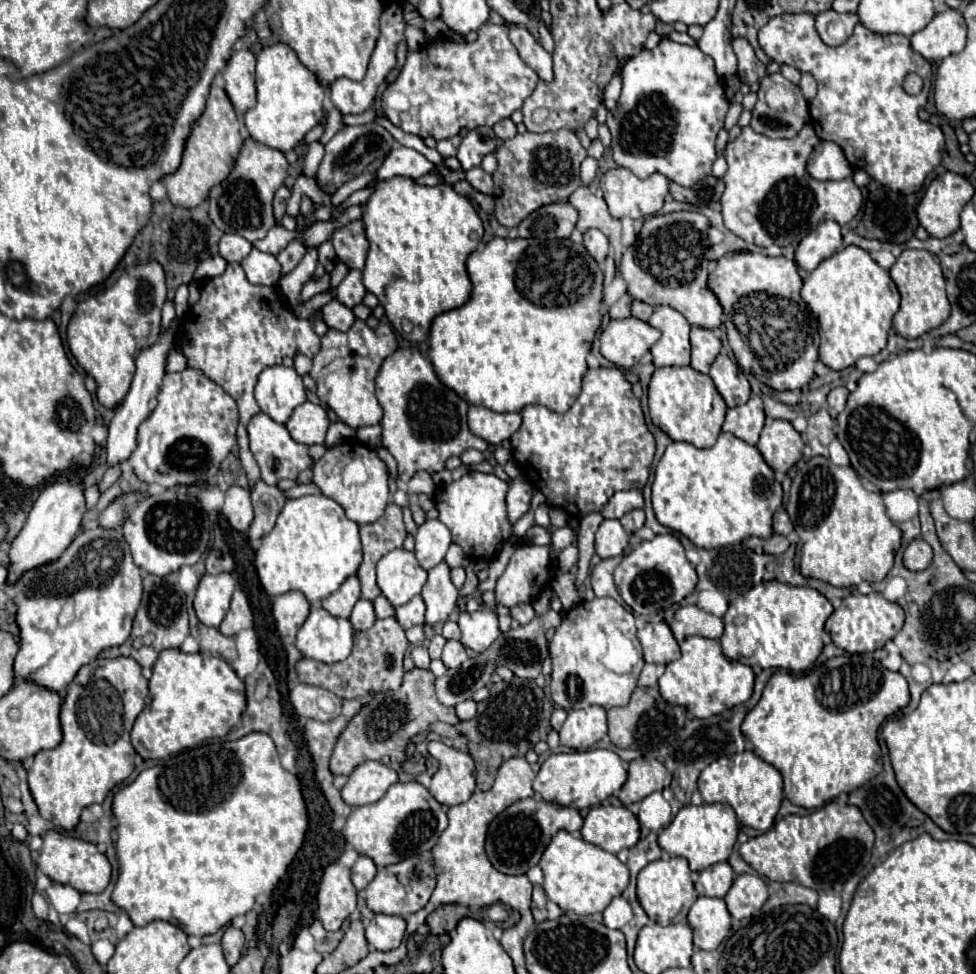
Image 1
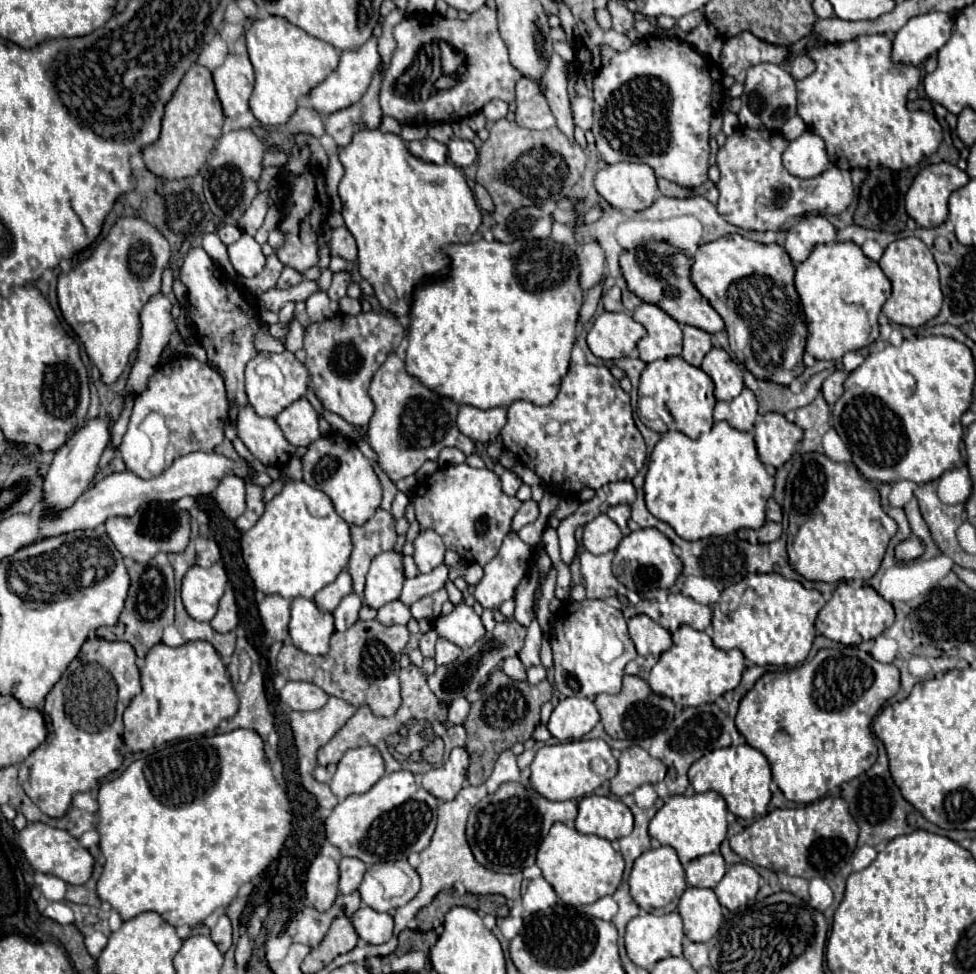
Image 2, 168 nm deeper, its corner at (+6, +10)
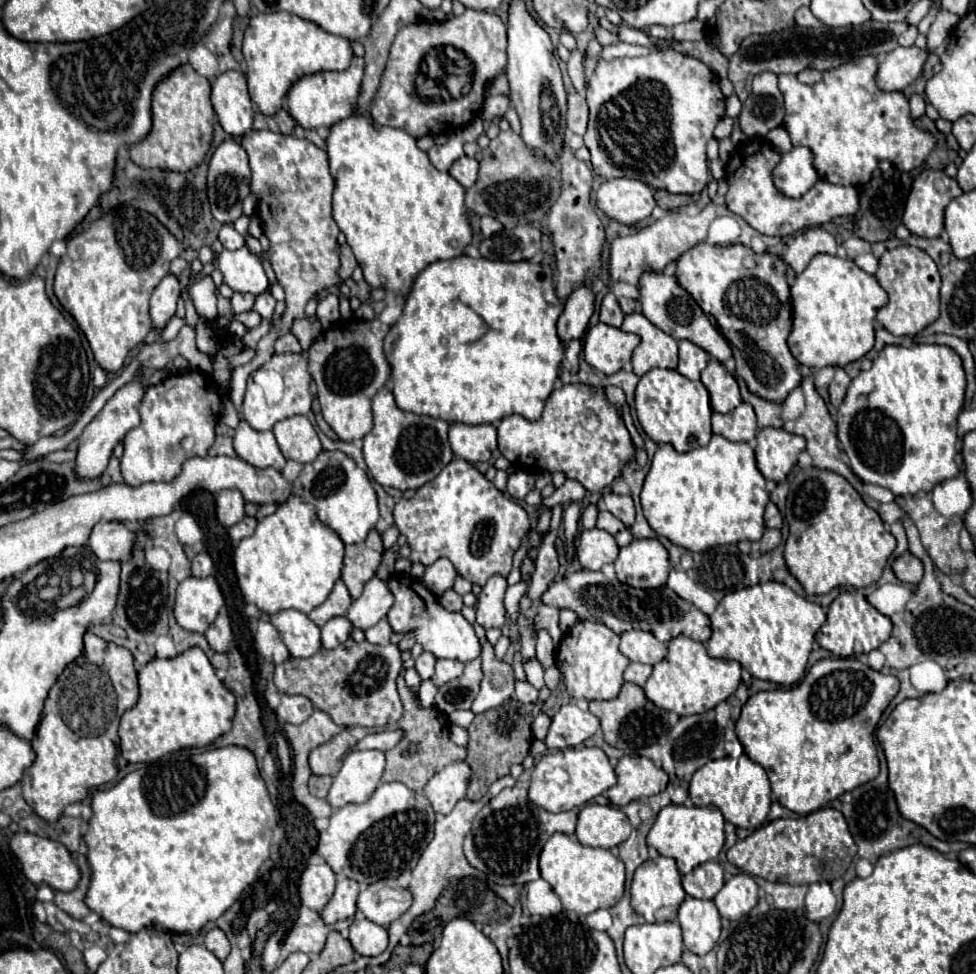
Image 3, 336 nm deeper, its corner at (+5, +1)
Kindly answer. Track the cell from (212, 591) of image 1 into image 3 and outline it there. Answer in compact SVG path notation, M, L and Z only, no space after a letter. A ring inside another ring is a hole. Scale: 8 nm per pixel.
M190 576L178 584L174 614L182 628L192 632L206 632L222 606L224 596L214 576Z

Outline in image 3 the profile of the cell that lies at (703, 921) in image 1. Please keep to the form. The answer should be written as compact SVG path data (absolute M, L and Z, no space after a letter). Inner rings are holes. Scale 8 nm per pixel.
M684 898L678 910L678 922L684 934L684 946L704 956L708 954L720 938L720 912L714 902L704 902L698 898Z

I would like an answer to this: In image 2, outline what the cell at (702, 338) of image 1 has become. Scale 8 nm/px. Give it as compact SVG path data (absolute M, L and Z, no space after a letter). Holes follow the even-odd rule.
M683 325L683 353L681 357L693 365L693 367L699 367L703 357L709 353L709 349L713 347L711 345L711 335L697 329L697 327L691 327L691 325Z

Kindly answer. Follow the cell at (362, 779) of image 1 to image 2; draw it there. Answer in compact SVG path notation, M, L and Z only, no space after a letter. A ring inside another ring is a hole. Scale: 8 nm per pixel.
M373 745L355 747L341 757L329 787L341 801L353 793L367 793L383 775L385 765L379 749Z

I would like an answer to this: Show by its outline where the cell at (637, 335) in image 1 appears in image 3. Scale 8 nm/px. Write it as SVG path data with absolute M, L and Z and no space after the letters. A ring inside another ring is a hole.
M600 322L590 328L584 338L584 360L604 374L616 374L626 362L630 362L638 344L640 338L636 334Z

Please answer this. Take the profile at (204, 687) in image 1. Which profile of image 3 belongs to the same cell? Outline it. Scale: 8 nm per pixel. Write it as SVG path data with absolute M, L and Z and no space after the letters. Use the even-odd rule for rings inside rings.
M190 648L176 658L154 658L138 672L140 698L120 720L120 754L136 762L154 762L182 748L202 748L230 732L236 714L236 698L216 676L204 650Z

